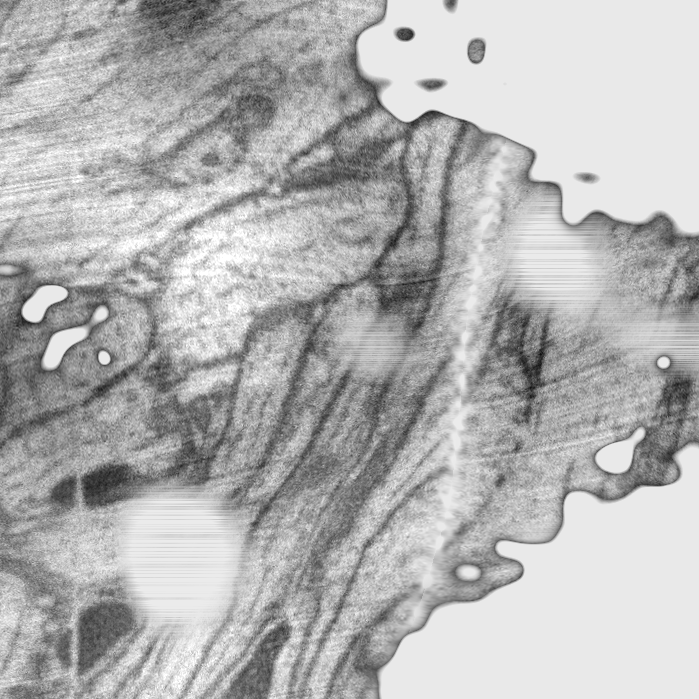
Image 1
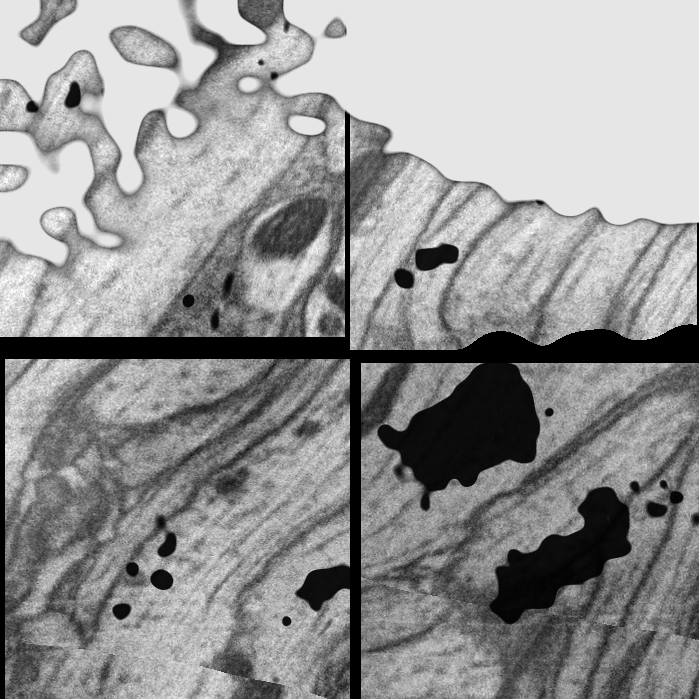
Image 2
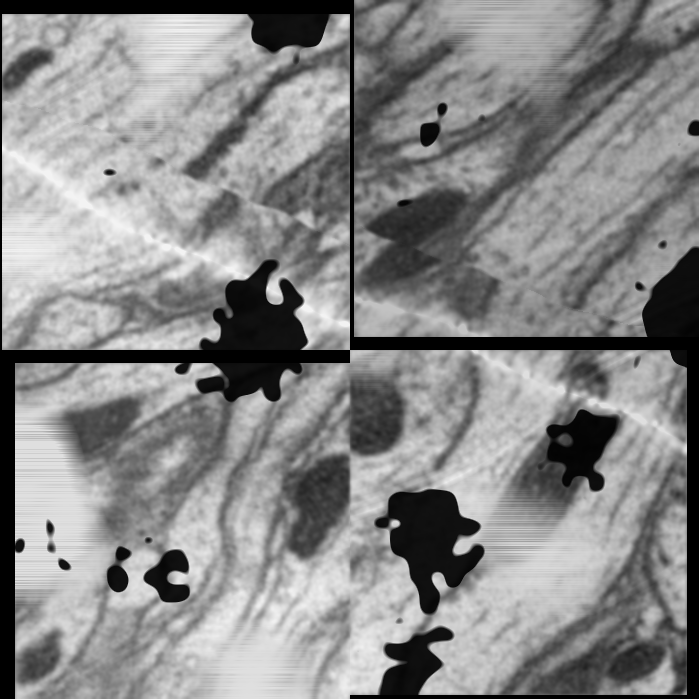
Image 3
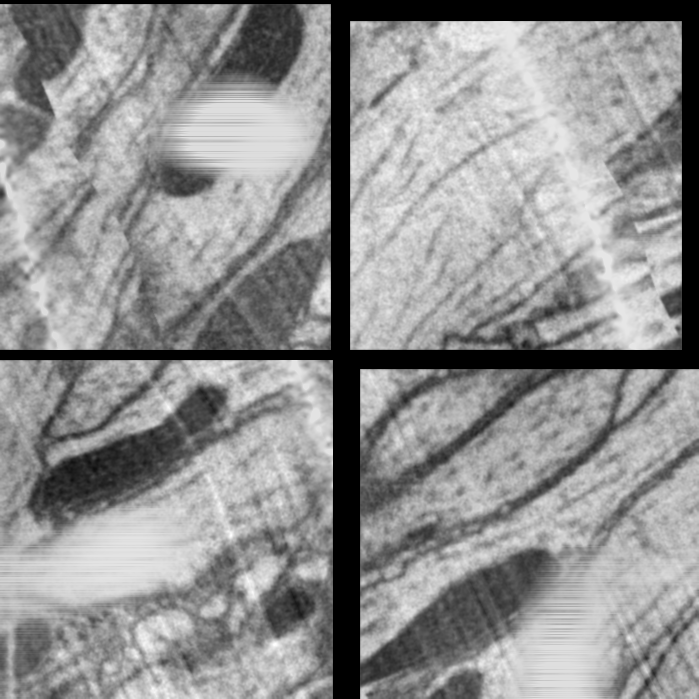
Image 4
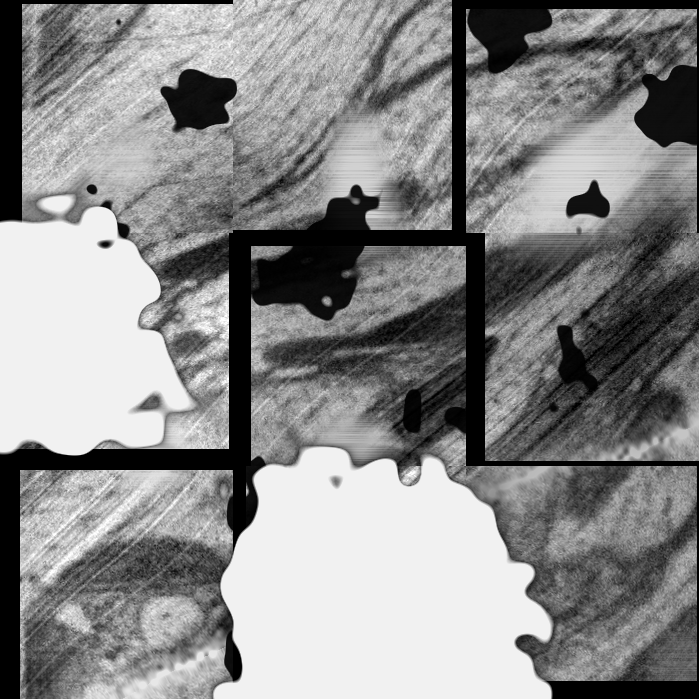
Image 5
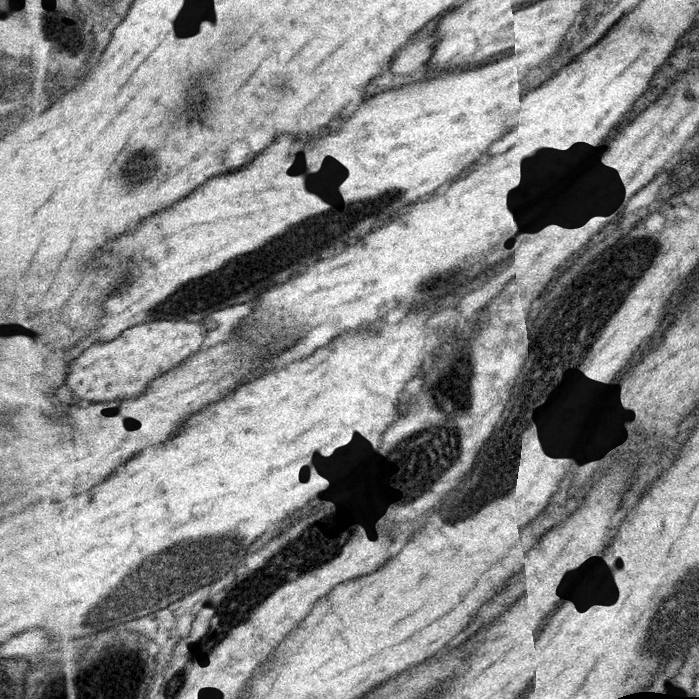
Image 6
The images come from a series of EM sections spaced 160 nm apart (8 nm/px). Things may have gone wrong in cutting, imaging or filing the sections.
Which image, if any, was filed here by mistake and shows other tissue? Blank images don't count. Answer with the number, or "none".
none

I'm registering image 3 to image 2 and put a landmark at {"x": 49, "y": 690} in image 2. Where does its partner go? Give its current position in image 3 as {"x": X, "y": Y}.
{"x": 372, "y": 413}

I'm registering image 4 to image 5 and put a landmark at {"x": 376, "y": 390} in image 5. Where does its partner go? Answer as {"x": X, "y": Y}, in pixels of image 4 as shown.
{"x": 12, "y": 46}

